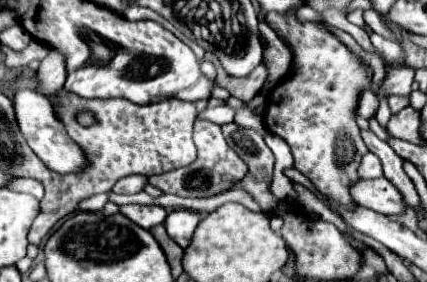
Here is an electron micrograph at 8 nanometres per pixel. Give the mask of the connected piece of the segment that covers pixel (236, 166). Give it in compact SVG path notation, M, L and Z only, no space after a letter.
M195 119L195 147L197 147L197 159L191 165L161 175L153 175L149 177L149 183L159 187L163 193L173 193L181 197L209 197L225 189L231 189L247 173L247 165L227 145L227 141L221 135L221 127L217 123Z

